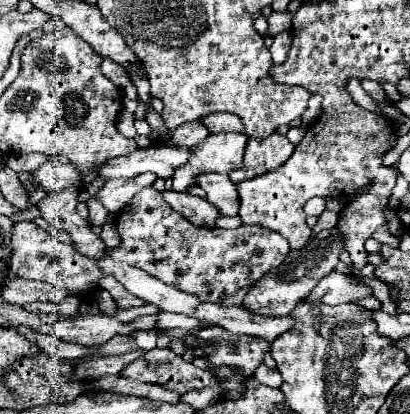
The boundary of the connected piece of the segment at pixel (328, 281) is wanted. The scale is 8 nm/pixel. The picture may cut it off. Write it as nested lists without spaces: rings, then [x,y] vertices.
[[[329,273],[315,285],[315,289],[305,297],[305,301],[311,301],[311,305],[341,305],[341,303],[351,303],[355,299],[371,297],[371,289],[361,283],[357,277],[351,281],[343,273]]]

